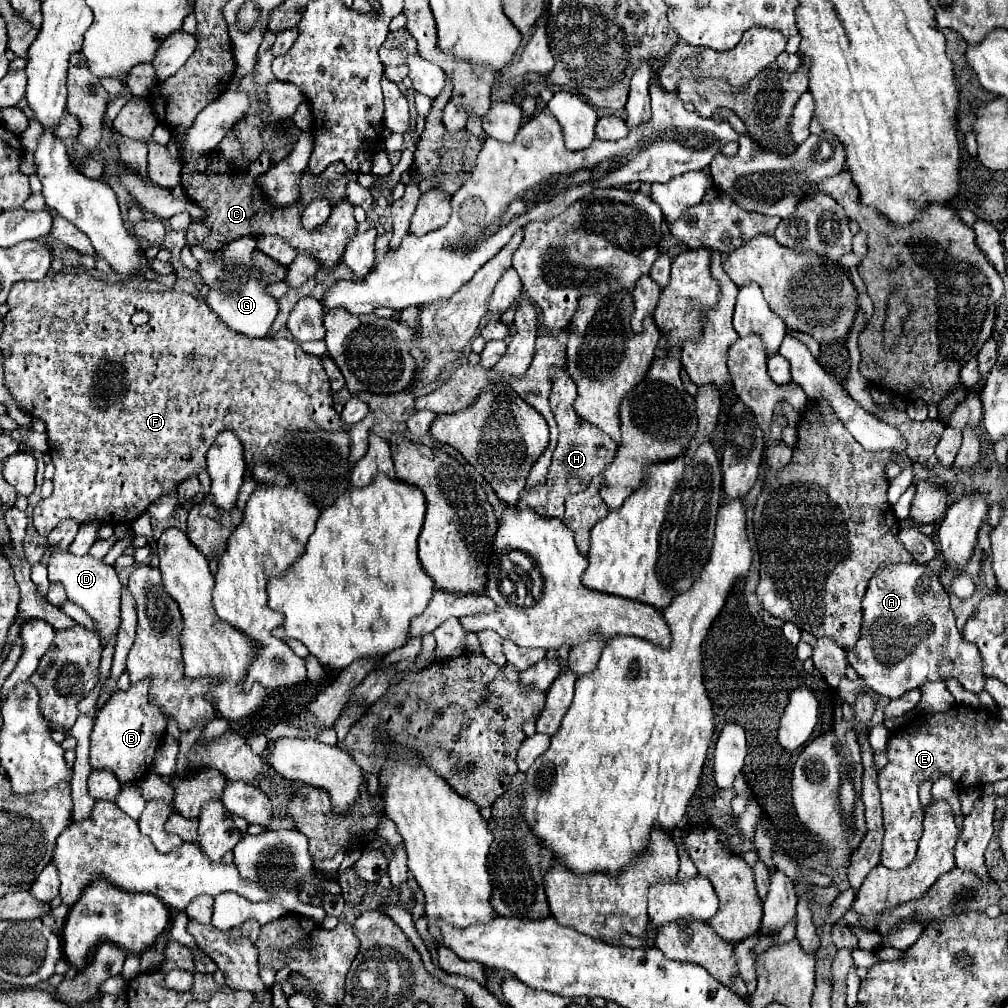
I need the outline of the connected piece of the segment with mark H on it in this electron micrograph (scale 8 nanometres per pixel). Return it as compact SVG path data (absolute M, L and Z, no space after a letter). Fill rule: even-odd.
M555 370L555 380L553 380L553 390L551 390L549 400L551 400L551 410L555 414L557 428L559 428L559 444L553 452L547 480L535 488L529 488L523 496L523 502L519 502L519 506L529 506L537 514L549 516L549 518L563 518L565 498L569 494L575 494L587 488L591 478L601 474L605 466L615 458L615 452L617 452L617 444L611 436L595 428L593 424L587 424L587 420L583 420L573 410L575 396L577 396L577 390L575 390L575 382L571 380L571 376L565 370Z

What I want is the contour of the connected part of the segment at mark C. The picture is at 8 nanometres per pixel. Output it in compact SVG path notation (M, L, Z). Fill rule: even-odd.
M251 114L243 118L243 129L234 127L235 136L243 148L243 164L235 164L227 160L219 152L211 152L209 160L203 160L205 154L183 154L183 170L181 170L181 186L187 194L187 198L197 204L205 214L203 224L207 226L209 234L207 240L203 240L205 250L217 250L219 246L225 246L241 236L263 236L263 234L277 234L283 236L293 248L299 252L309 252L317 256L321 266L331 268L335 266L345 250L347 240L355 234L355 218L353 218L353 206L351 204L335 204L331 210L331 216L325 224L319 228L307 230L301 224L301 204L295 202L291 206L273 206L269 200L265 200L263 186L259 182L259 176L253 180L255 184L245 182L245 170L251 166L253 160L259 158L263 152L263 134L265 134L265 122L259 114Z

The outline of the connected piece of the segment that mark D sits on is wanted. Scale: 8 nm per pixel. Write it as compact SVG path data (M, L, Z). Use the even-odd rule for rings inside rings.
M59 548L51 550L47 568L49 568L49 584L57 582L57 584L65 586L67 598L71 602L75 602L77 606L81 606L97 622L97 628L101 632L101 644L105 646L109 642L109 636L115 634L115 630L117 630L117 626L121 622L121 616L119 616L121 582L117 578L115 568L107 566L103 560L93 558L89 554L75 556L75 554L71 554L67 550L59 550Z

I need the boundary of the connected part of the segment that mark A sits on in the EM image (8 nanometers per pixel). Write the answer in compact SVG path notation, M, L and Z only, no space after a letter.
M889 564L879 568L869 582L867 594L863 598L863 628L861 640L847 652L849 666L867 682L871 690L887 698L899 698L905 692L919 688L927 680L943 680L943 678L957 678L961 686L969 692L981 692L985 686L985 676L981 670L979 650L963 640L955 626L955 616L949 606L949 594L941 586L939 578L933 574L931 568L923 564Z

